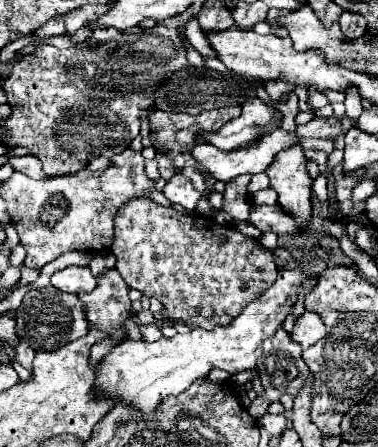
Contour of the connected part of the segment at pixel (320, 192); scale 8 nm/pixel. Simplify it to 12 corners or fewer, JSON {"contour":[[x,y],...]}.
{"contour":[[323,174],[313,184],[313,194],[323,206],[329,204]]}

